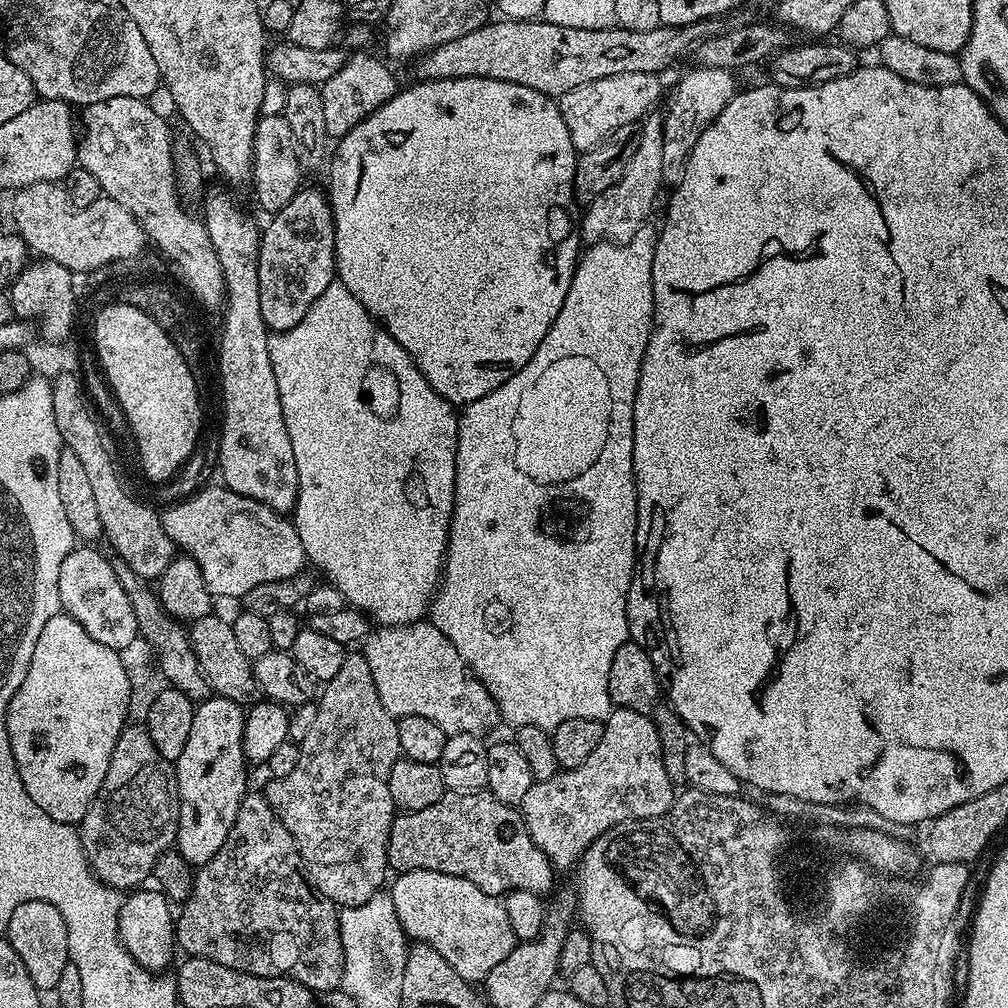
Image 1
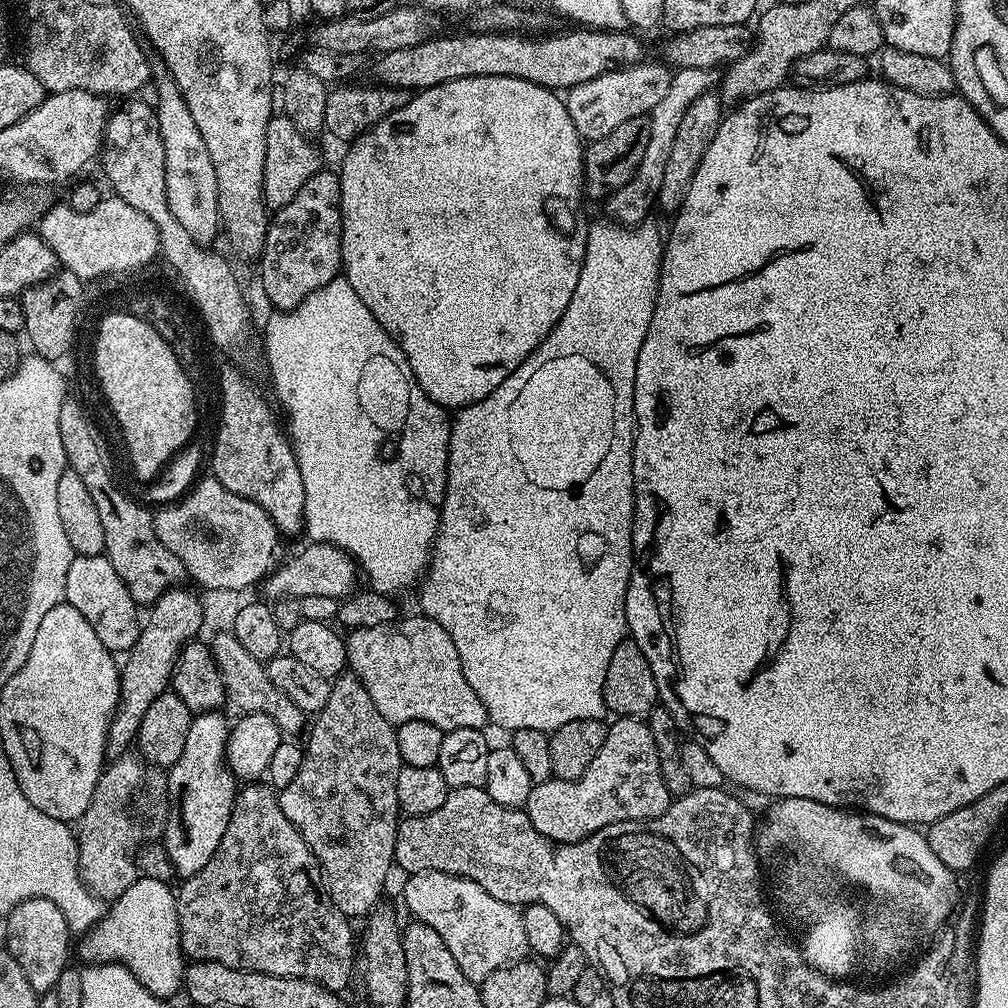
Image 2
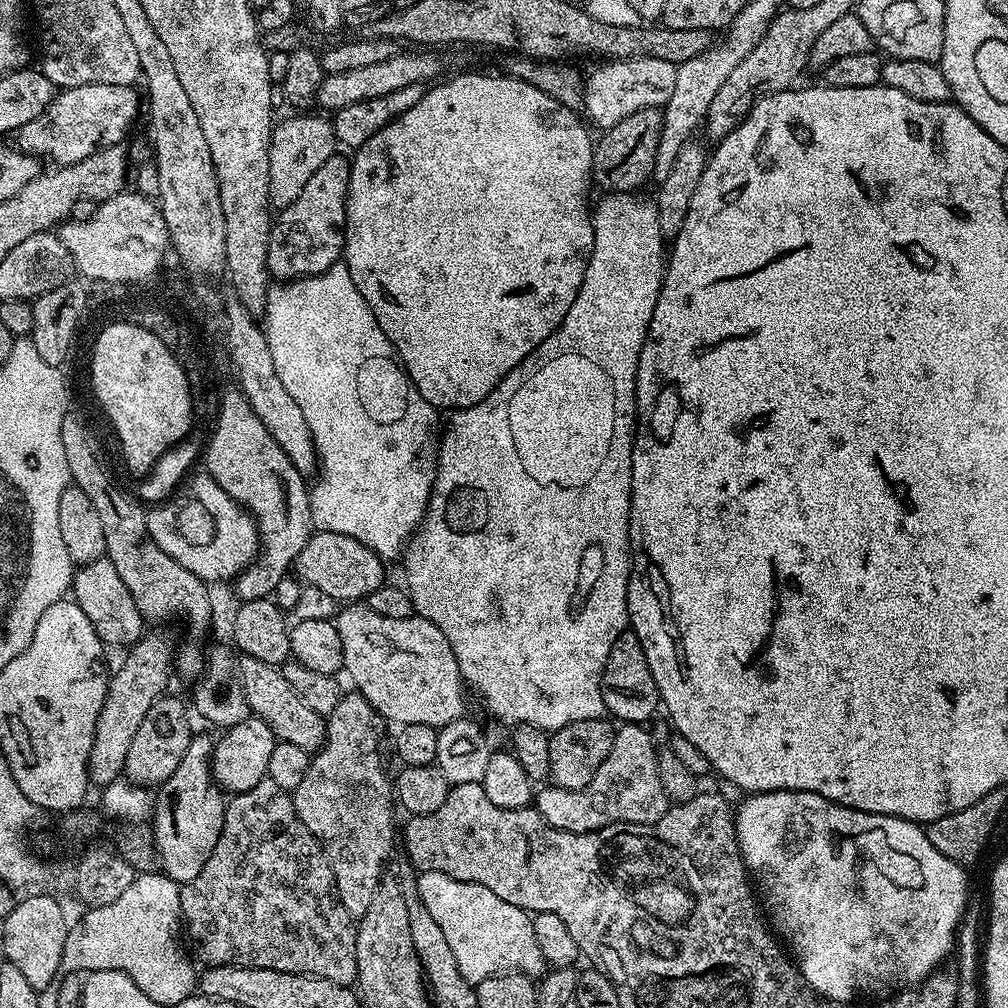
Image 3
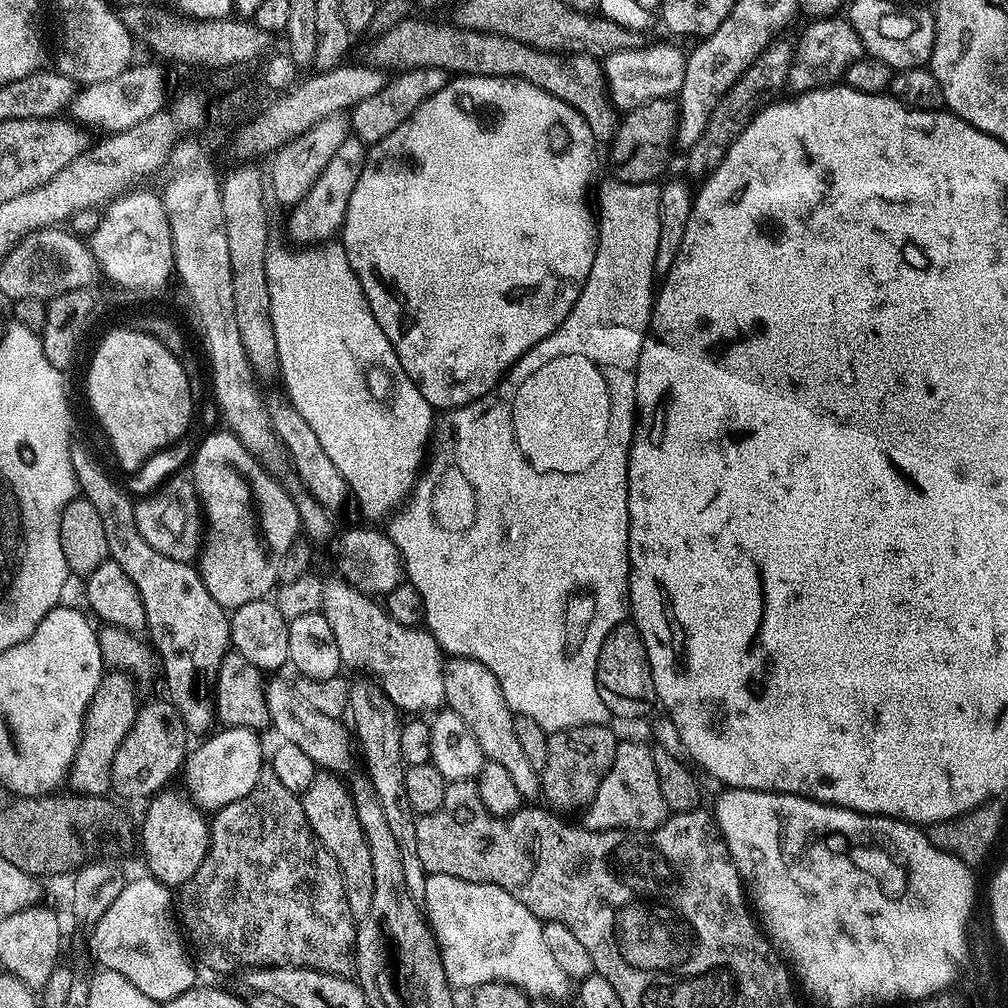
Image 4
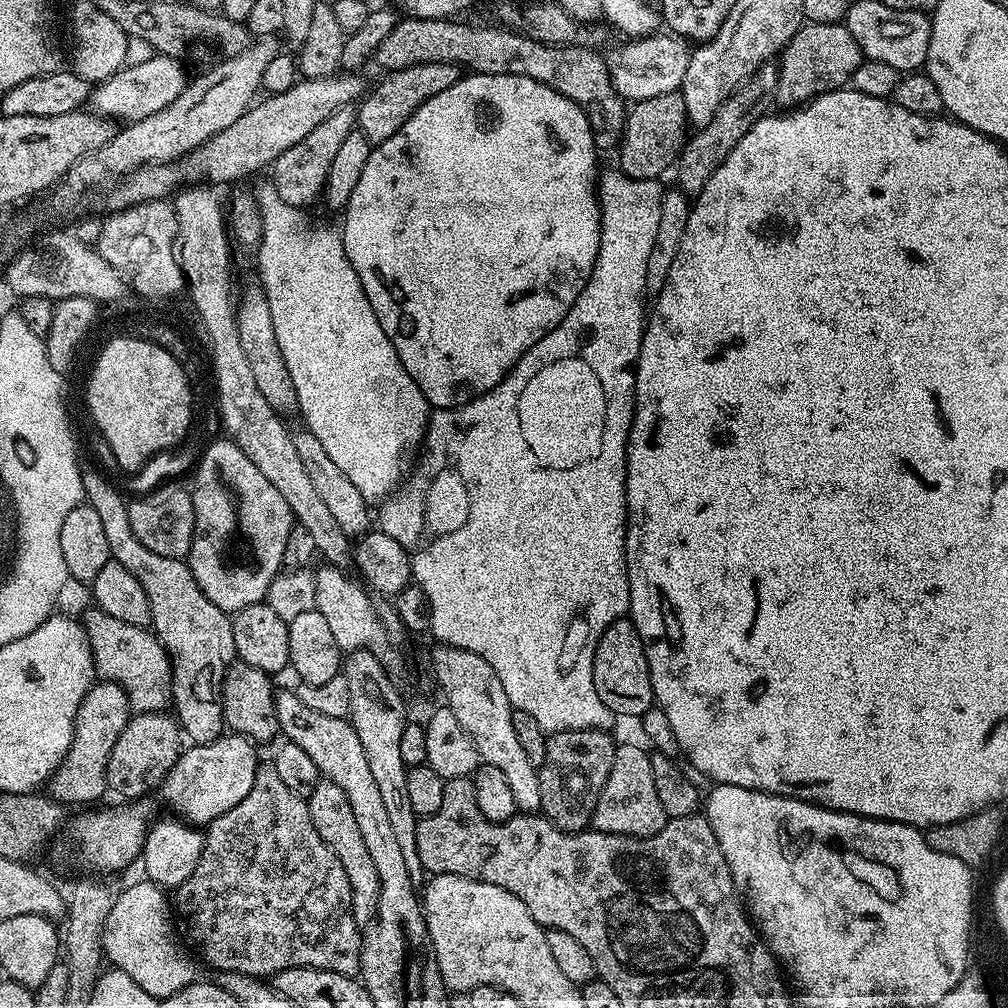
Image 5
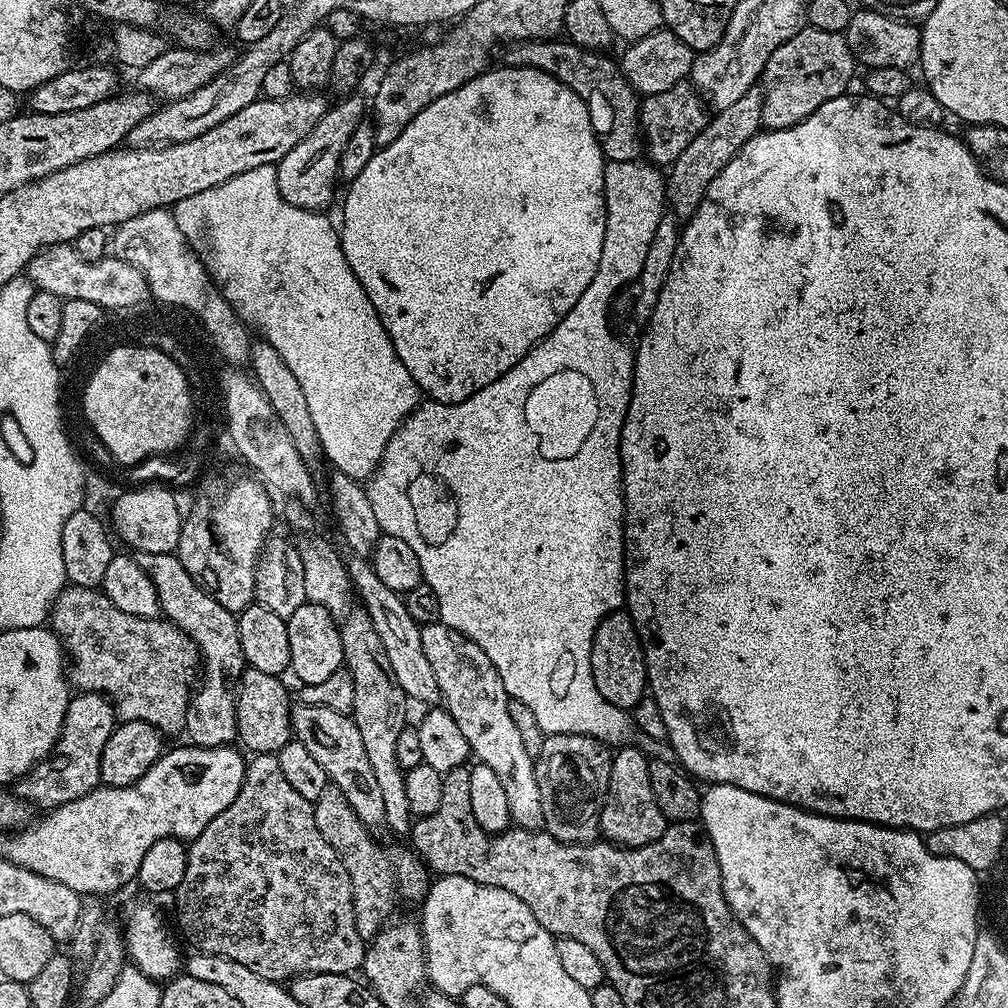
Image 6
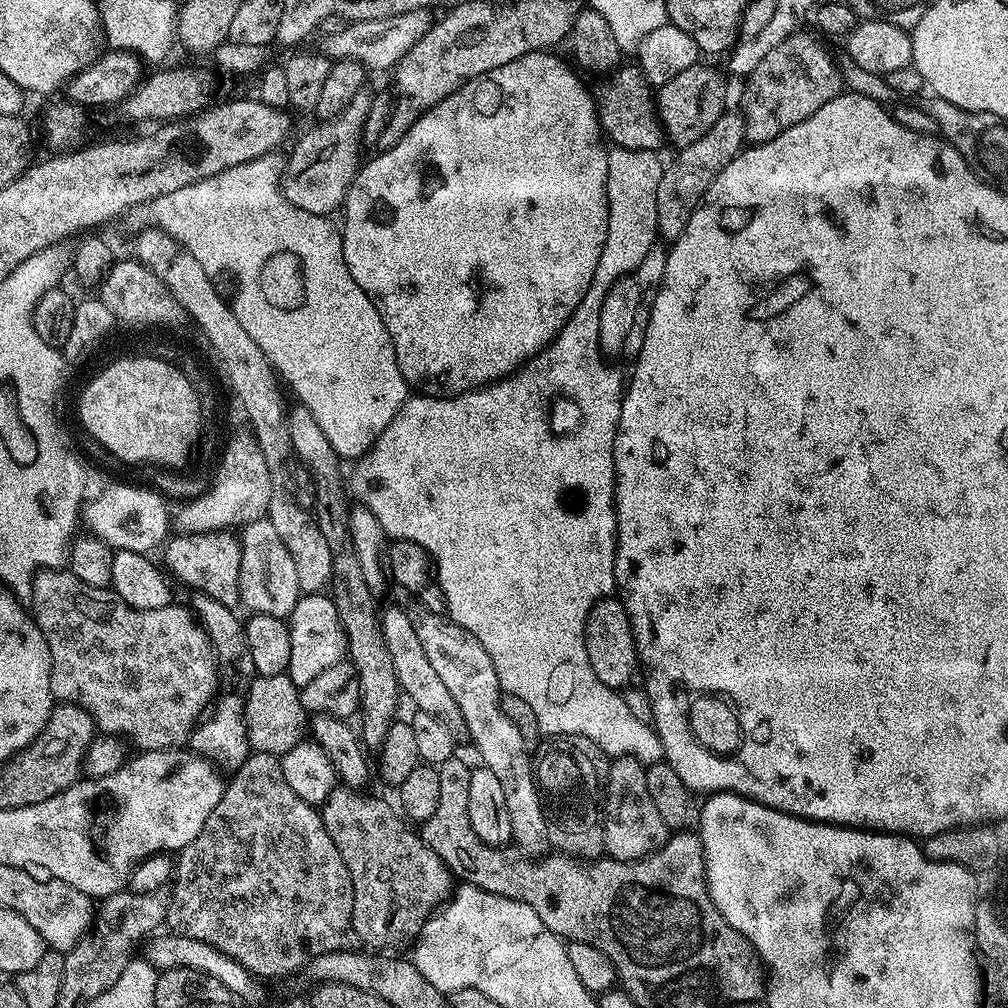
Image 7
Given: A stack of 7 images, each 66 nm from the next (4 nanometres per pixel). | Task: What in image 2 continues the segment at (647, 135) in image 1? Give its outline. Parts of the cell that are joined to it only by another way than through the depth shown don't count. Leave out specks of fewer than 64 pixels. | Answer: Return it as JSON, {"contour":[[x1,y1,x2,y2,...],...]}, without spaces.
{"contour":[[681,68,673,75,670,82,670,90,654,106,654,110,648,116,648,129,650,140,646,142,646,152,642,154,642,160,638,162,636,174,630,178,626,186,615,189,608,200,608,212,613,221,625,226,635,226,649,219,648,211,657,207,662,190,662,174,666,170,666,158,670,154,670,146,674,142,674,134,678,134,678,126,682,122,682,114,692,104,693,100,705,95,708,88,717,83,718,76,715,71,707,68]]}

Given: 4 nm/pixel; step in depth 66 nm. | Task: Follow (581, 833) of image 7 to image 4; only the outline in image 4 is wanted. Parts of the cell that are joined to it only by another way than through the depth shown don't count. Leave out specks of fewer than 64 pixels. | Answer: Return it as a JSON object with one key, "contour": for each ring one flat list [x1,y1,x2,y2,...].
{"contour":[[587,724,570,726,549,735,546,766,539,772,540,790,543,799,549,800,549,805,557,804,560,808,576,807,578,810,592,800,606,770,610,770,614,762,618,736,610,729,608,724]]}

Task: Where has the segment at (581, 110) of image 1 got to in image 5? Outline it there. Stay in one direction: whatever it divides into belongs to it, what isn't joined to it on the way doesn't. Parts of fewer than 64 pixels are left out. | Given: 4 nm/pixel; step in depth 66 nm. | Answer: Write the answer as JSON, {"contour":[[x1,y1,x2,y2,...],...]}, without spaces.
{"contour":[[653,34,629,39,617,52,607,53,608,73,612,85,625,102,635,102,646,98,658,98,658,94,679,92,686,78,686,66,690,48,675,34,660,36]]}

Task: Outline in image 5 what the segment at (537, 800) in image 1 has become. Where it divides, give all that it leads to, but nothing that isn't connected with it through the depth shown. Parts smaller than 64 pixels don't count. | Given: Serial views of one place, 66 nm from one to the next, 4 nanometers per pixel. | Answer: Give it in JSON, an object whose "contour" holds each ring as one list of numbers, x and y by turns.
{"contour":[[617,743,614,762,610,766,606,786,602,786,591,827,597,832,623,836,653,836,658,834,658,830,662,830,662,826,668,824,669,819,666,810,662,810,658,789,654,787,651,755,647,751,644,753,636,744]]}

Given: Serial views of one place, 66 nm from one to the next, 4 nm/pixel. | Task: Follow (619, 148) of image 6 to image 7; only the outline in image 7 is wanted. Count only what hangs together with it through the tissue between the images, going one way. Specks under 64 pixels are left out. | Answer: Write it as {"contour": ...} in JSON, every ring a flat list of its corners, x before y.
{"contour":[[620,66,615,69,600,84,600,89,595,89,594,99,596,102,596,114,600,117,600,131,617,148,626,150,646,150,656,152,661,140,665,139,664,130,660,127,659,117,656,114,656,97,653,85,649,84,647,78,640,72,639,67,624,68]]}

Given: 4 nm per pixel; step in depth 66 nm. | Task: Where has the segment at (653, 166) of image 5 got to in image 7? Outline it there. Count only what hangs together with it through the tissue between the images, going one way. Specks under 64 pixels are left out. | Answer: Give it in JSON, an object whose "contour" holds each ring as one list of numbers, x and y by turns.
{"contour":[[700,62,696,63,690,70,682,70,682,74,670,78,670,82,659,85,655,97,656,114,659,117,660,127,664,130,667,143,672,143,673,149,676,150,698,142,698,138,702,138,702,134,706,134,706,130,710,130,710,126,714,126,714,122,718,122,718,118,726,110,723,84,710,69,703,68,703,63]]}

